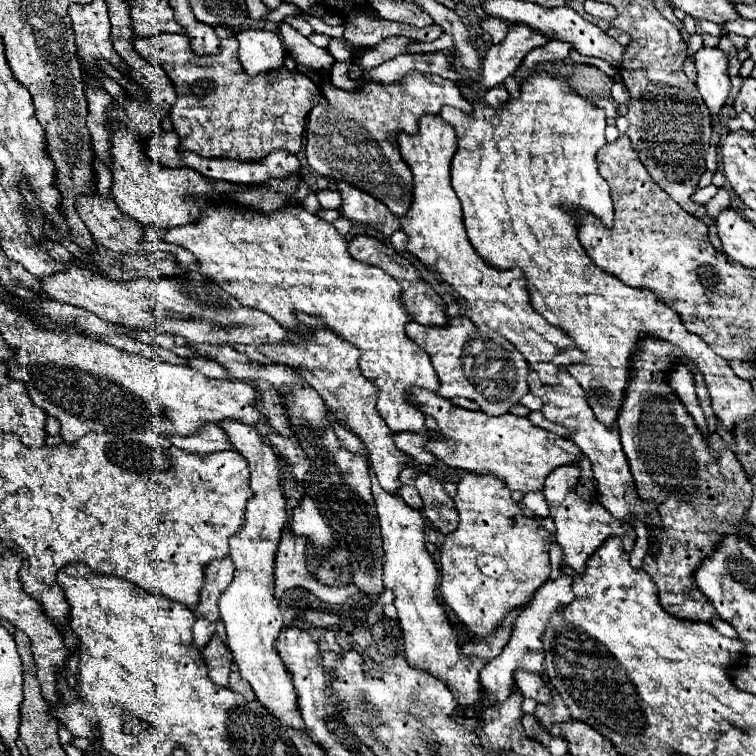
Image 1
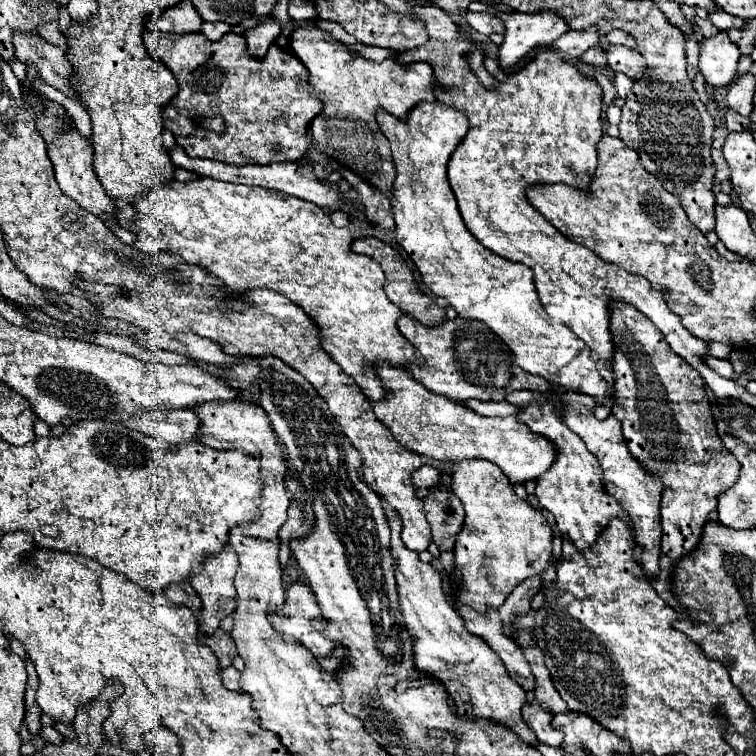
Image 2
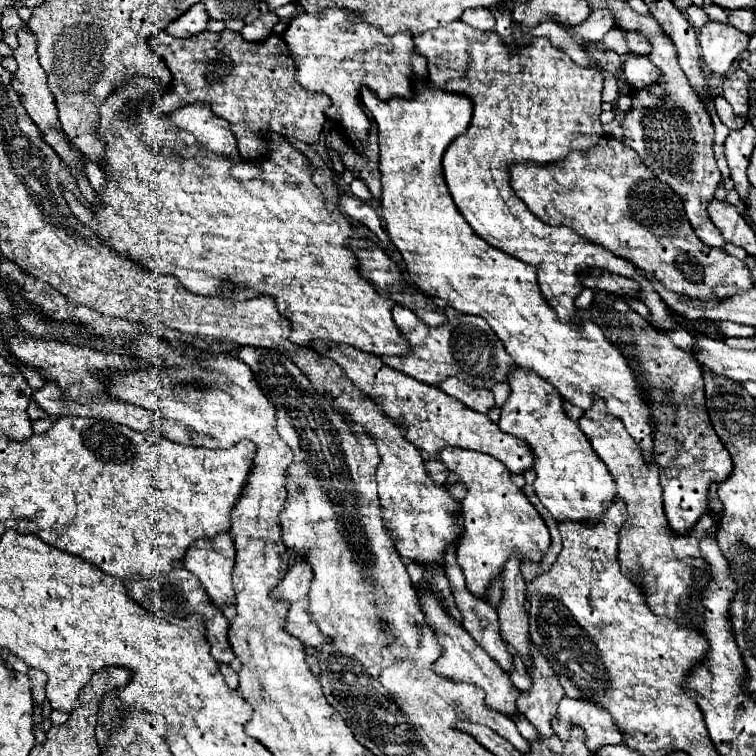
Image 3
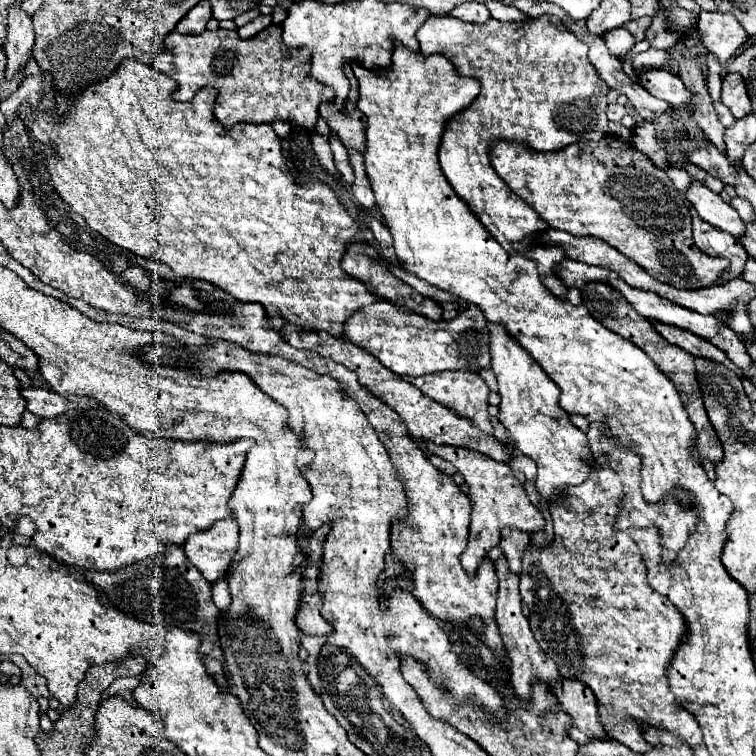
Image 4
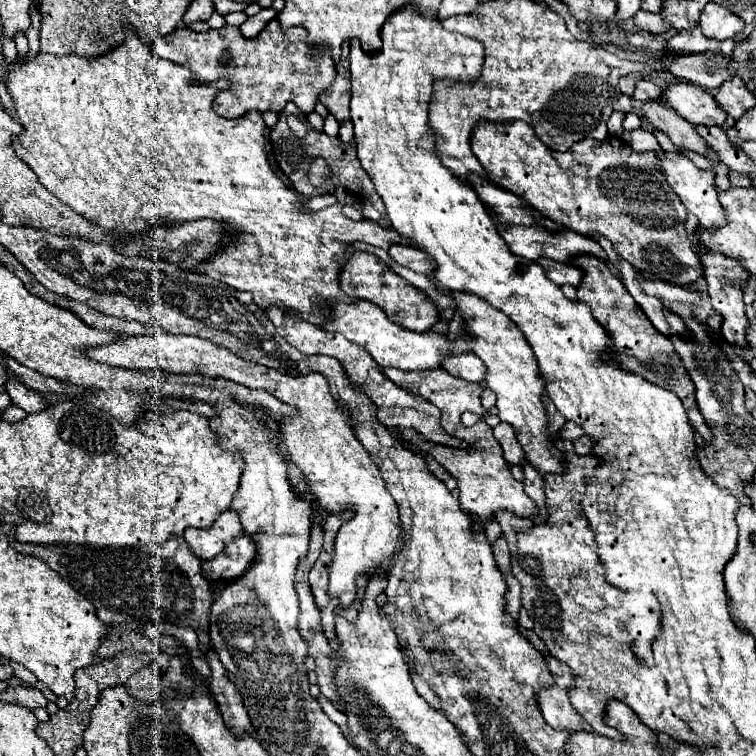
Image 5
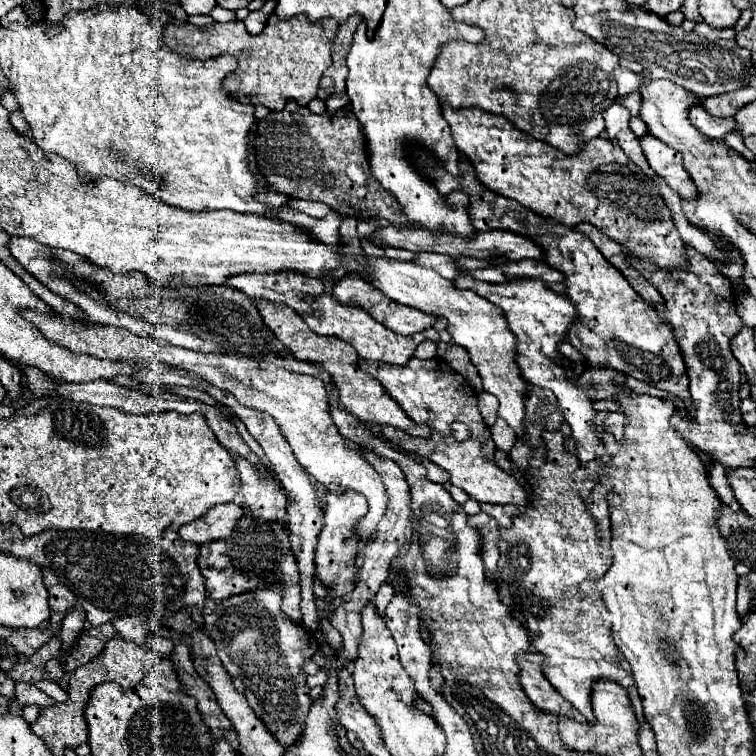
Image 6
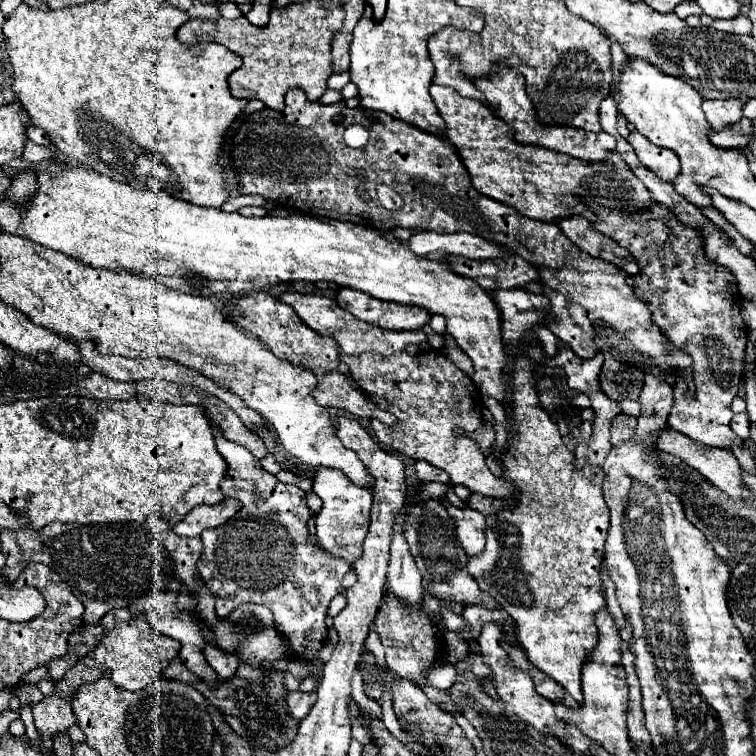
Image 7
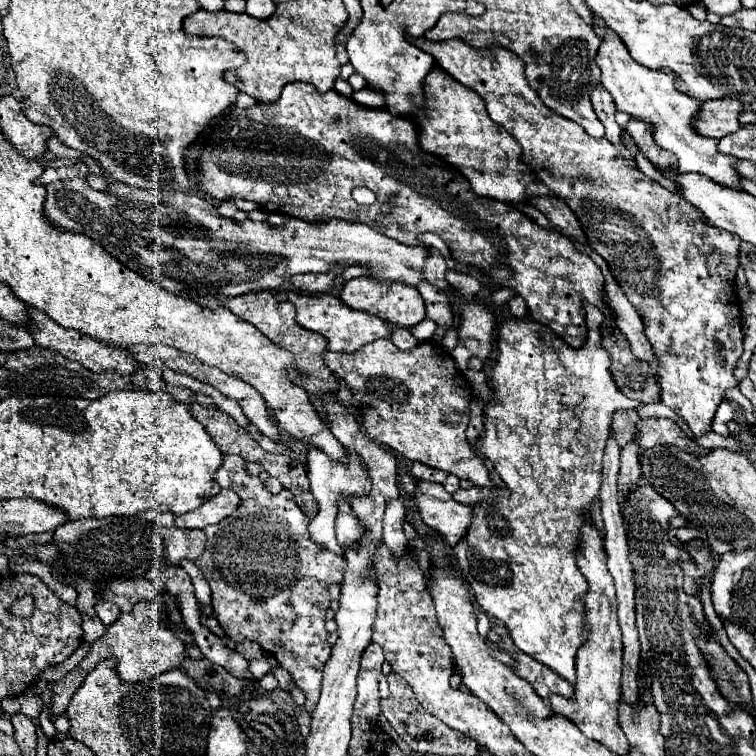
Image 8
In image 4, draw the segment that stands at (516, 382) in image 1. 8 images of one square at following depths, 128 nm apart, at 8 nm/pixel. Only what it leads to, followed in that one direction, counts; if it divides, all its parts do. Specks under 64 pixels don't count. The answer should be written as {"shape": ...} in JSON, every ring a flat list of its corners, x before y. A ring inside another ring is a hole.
{"shape":[[378,300,364,306,364,310,358,310,344,322,344,338,368,350,398,376,424,376,442,370,478,372,482,368,490,368,490,338,486,318,478,306,470,306,454,320,434,322,404,308,396,308,390,302]]}

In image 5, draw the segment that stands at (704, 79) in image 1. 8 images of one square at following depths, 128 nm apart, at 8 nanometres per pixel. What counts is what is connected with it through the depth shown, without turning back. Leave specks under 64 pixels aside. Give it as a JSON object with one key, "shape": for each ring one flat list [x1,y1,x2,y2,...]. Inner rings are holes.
{"shape":[[708,2,700,16,700,26,708,38,714,40,726,40,726,38,738,38,738,34,744,28,744,22,732,14,730,10,724,10,716,2]]}

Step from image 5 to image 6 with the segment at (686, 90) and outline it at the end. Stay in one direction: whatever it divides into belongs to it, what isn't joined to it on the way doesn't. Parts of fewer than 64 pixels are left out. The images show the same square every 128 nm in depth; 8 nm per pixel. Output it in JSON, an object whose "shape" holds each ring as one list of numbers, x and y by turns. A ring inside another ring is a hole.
{"shape":[[694,106,690,110,690,122,712,140,722,140,730,132,740,132,734,118,712,118,702,106]]}

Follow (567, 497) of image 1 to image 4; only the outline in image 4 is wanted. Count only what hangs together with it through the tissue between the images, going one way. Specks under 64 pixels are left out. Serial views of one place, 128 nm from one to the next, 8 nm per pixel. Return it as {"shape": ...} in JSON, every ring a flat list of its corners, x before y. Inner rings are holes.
{"shape":[[488,322,490,332,490,358,492,370,498,380,500,394,500,424,510,432,516,440,522,454,534,458,538,466,536,488,538,492,550,500,558,496,558,490,564,486,582,484,590,476,590,464,584,458,592,458,586,446,586,434,570,424,568,414,556,406,556,398,560,398,560,390,556,384,536,366,536,360,510,336,506,326]]}

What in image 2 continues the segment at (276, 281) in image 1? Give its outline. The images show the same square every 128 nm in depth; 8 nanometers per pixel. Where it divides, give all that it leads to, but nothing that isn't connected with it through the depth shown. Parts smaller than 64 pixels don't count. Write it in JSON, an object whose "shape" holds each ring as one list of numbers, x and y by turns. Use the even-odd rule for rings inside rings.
{"shape":[[200,176,186,182,160,178,158,186,152,186,138,198,138,202,134,202,134,210,136,214,132,218,130,230,136,236,134,248,143,255,138,261,131,259,133,264,137,265,138,262,150,275,168,281,168,274,175,273,175,281,183,280,187,284,189,279,181,277,176,269,173,256,178,254,186,264,198,264,216,274,230,292,268,288,284,294,310,316,310,320,320,330,322,348,340,364,346,374,356,380,368,398,384,398,380,378,374,374,374,362,386,360,392,366,422,362,416,348,396,328,396,318,400,318,402,310,384,294,382,268,372,258,352,252,350,244,353,237,350,230,336,228,328,214,316,204,260,186,238,186]]}

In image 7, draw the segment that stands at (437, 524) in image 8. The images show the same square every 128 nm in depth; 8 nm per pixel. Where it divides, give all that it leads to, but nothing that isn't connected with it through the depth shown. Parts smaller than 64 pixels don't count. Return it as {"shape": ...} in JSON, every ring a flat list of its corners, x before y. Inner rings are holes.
{"shape":[[442,496,440,500,456,524,460,546,466,550,466,554,480,554,480,550,484,550,484,516,472,508,452,506,446,496]]}

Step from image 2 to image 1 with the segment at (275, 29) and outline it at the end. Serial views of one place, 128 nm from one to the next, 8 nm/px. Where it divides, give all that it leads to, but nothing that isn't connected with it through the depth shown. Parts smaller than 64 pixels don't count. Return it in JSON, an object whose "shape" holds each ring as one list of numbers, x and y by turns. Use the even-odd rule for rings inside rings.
{"shape":[[242,30,236,34,236,38,240,42,240,50,238,50,240,62,250,76,284,66,284,46,280,42,280,36,274,30]]}

